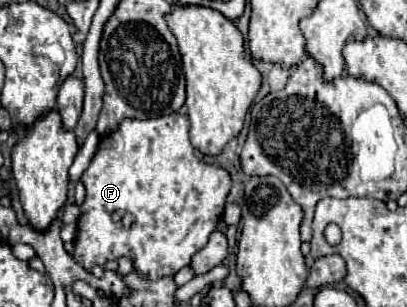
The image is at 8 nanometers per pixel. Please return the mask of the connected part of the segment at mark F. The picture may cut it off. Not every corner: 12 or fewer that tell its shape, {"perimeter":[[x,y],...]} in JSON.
{"perimeter":[[188,115],[124,119],[82,175],[74,261],[188,265],[232,179]]}

